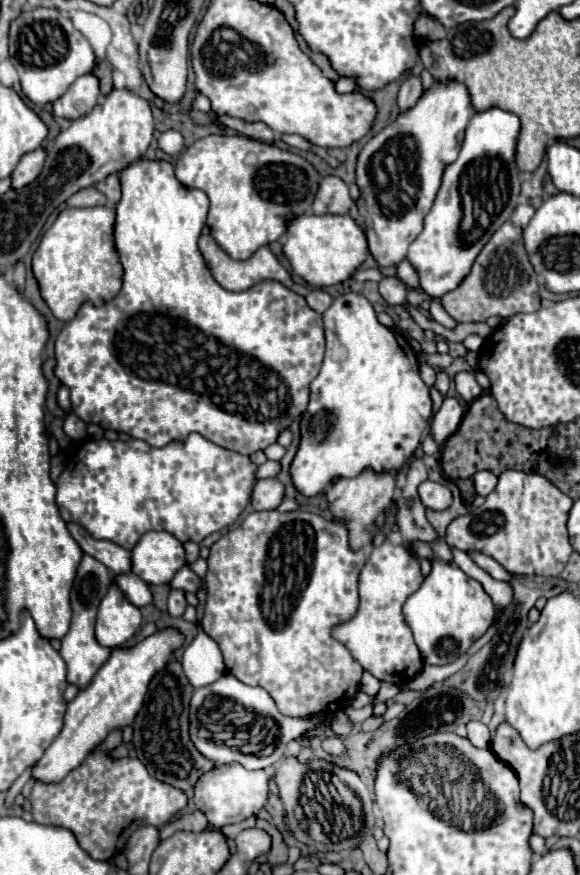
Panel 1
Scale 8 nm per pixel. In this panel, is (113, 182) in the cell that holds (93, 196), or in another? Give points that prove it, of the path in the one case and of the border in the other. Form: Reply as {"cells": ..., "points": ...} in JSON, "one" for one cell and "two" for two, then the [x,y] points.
{"cells":"two","points":[[96,186],[96,189],[99,189],[108,198],[109,205]]}

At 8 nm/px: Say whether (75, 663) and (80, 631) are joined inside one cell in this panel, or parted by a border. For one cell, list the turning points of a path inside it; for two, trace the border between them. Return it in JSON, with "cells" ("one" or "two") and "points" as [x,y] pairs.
{"cells":"one","points":[[77,661],[73,647]]}

